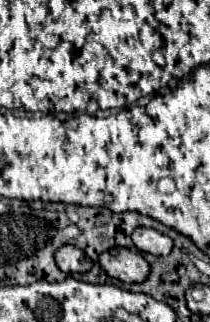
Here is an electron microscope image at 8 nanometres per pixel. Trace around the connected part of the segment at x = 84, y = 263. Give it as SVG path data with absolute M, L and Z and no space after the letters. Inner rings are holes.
M62 246L58 252L56 252L56 264L58 268L64 272L64 274L84 274L92 268L92 260L76 246Z

